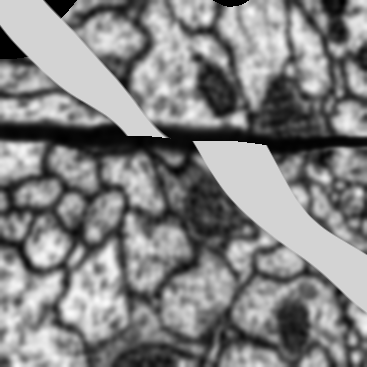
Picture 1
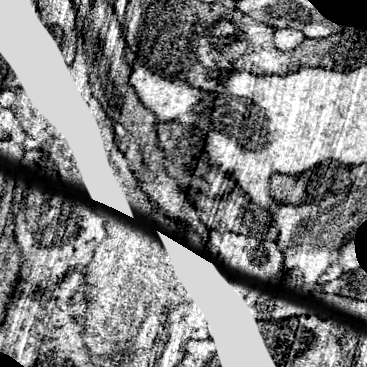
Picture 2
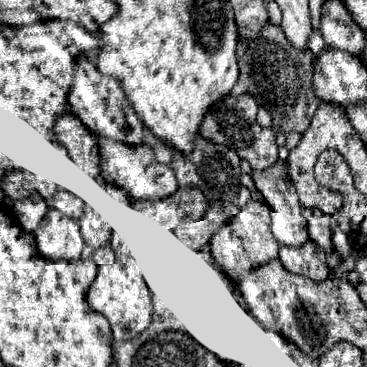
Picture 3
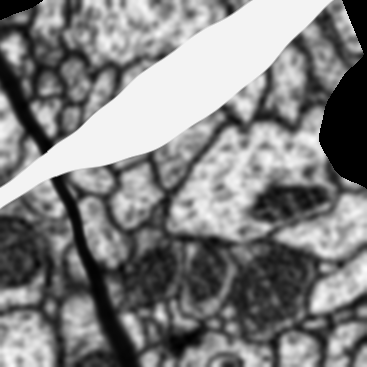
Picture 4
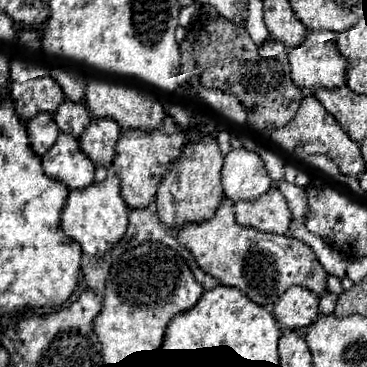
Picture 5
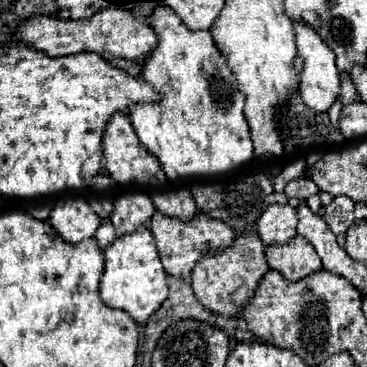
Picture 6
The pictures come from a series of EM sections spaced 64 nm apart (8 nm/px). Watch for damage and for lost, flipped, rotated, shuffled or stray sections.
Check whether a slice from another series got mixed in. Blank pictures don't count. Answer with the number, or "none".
2

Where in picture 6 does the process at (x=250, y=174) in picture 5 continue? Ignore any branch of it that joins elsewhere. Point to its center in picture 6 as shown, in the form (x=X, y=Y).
(x=278, y=224)

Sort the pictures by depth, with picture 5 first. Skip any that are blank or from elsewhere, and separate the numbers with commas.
5, 3, 4, 1, 6

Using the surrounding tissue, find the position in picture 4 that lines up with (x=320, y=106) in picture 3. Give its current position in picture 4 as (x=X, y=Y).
(x=273, y=341)

